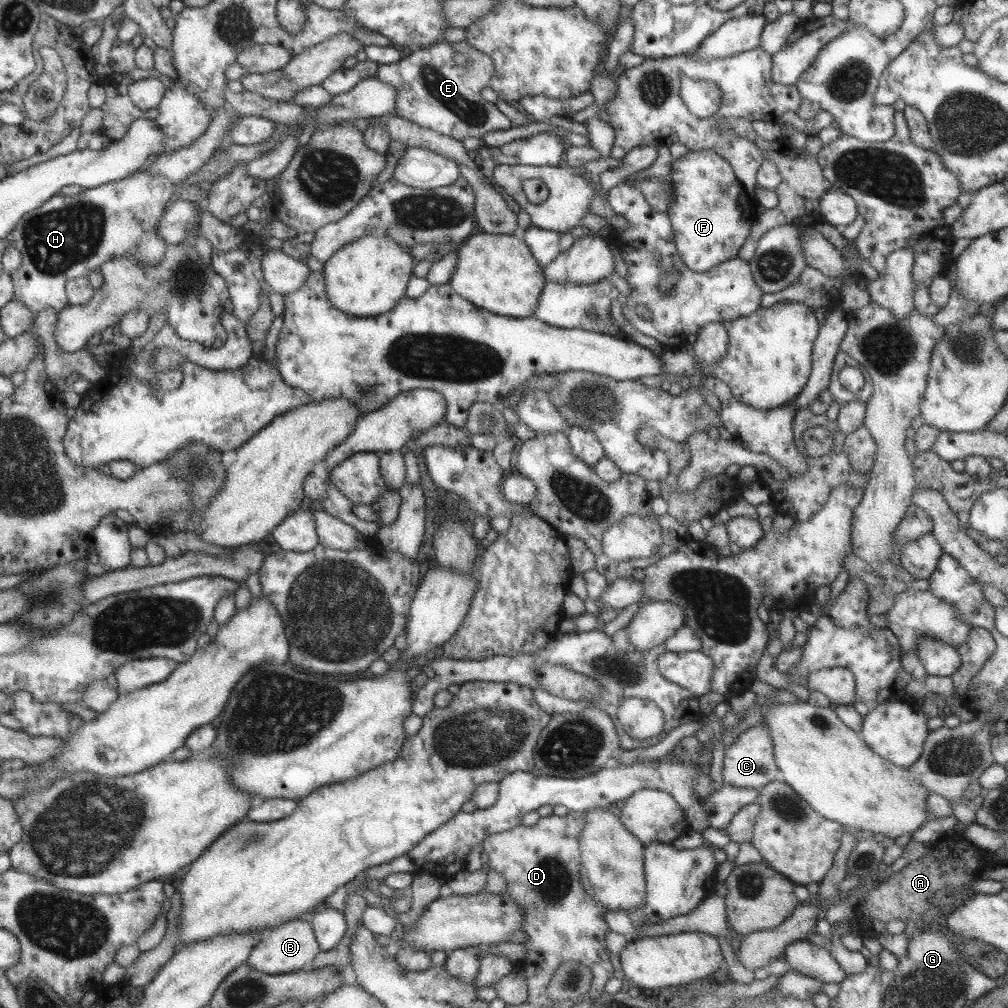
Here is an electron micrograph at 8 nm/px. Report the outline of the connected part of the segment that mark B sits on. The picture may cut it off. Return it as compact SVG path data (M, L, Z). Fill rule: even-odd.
M289 919L263 931L258 943L250 950L245 963L263 974L281 974L308 968L319 951L308 919Z

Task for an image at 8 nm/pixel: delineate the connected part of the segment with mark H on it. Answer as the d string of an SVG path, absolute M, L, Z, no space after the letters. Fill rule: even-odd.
M135 172L121 180L83 189L72 196L56 193L35 210L23 214L4 239L21 255L19 268L10 274L12 298L21 301L33 316L44 308L54 308L58 312L68 303L64 284L72 278L87 276L89 272L100 272L101 263L131 255L140 265L158 265L165 250L165 242L155 234L155 226L163 216L173 190L172 182L159 173Z

